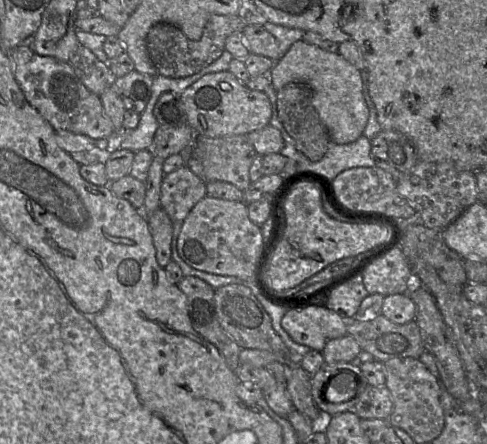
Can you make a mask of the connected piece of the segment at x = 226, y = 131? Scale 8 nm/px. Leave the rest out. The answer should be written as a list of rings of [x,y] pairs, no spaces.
[[[229,71],[210,73],[201,77],[179,97],[187,115],[188,126],[197,136],[221,138],[247,135],[269,125],[272,117],[272,105],[267,94],[251,90]]]

